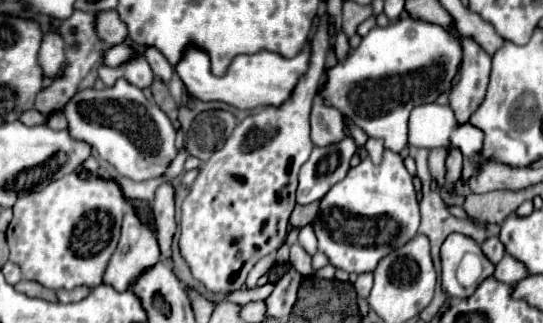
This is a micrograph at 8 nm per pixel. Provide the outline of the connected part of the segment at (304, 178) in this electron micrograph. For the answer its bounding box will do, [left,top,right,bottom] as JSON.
[296,135,356,205]

